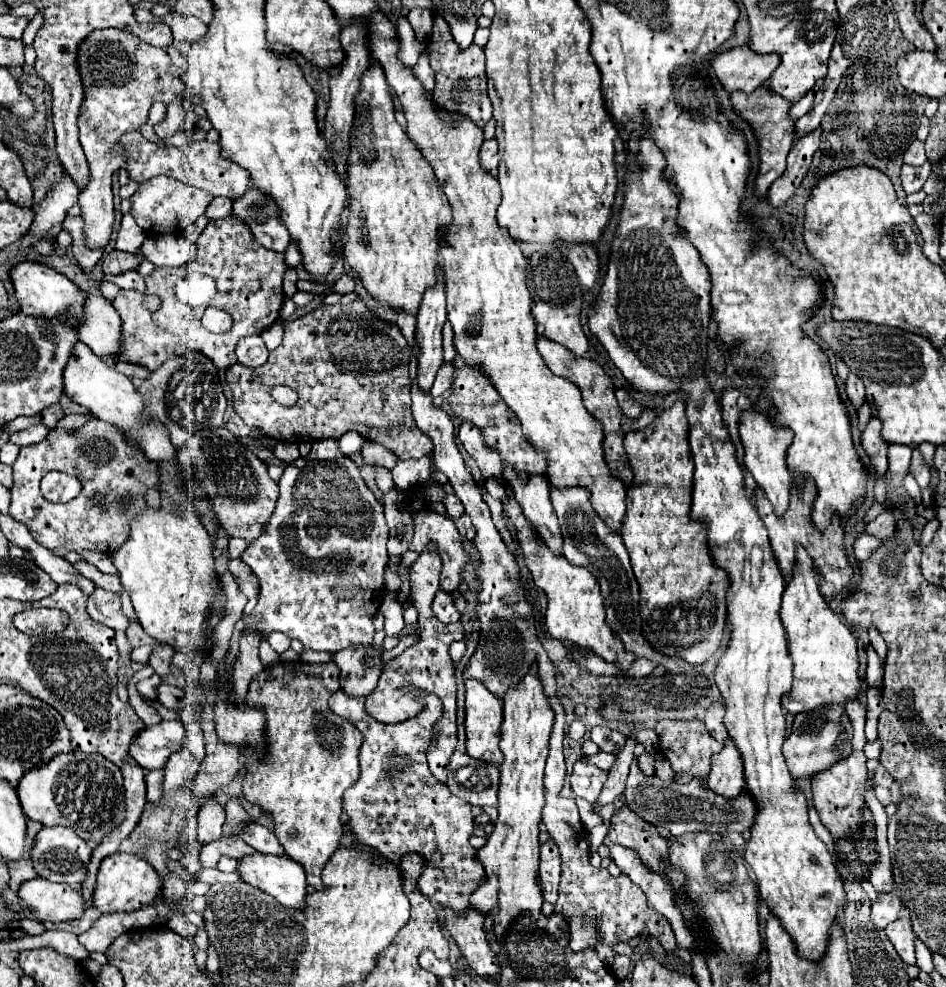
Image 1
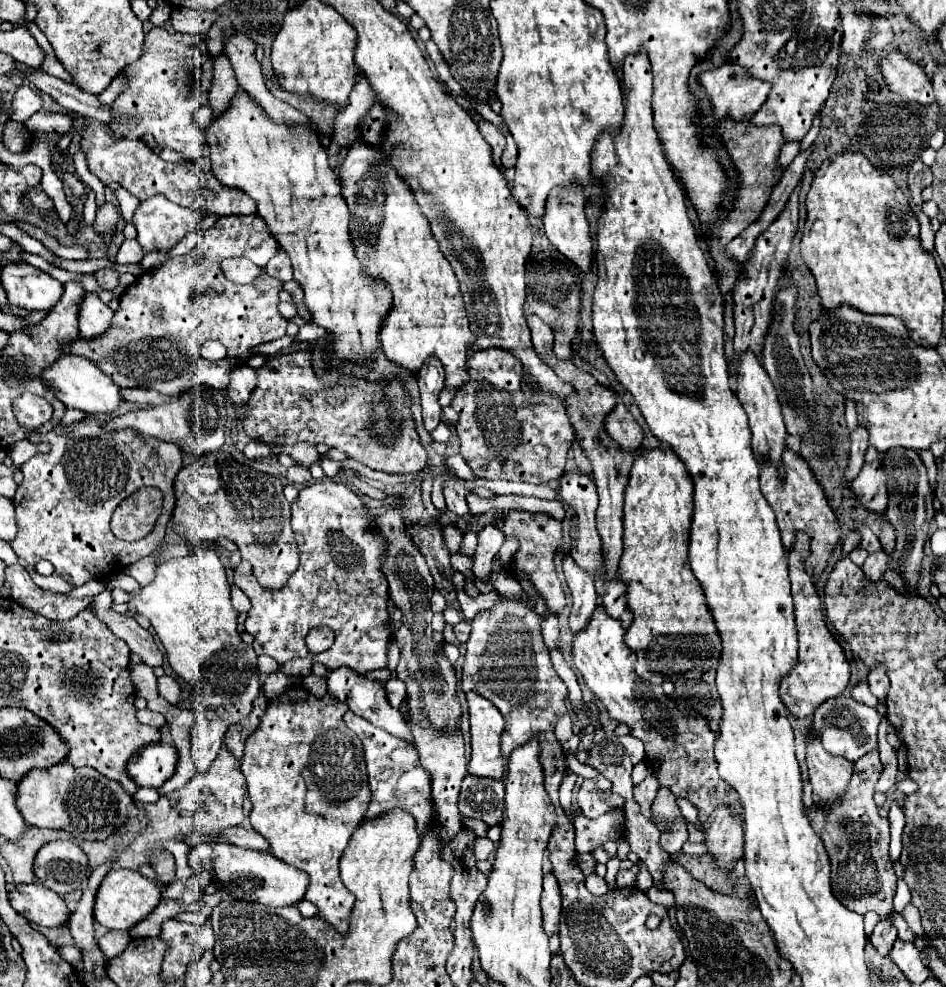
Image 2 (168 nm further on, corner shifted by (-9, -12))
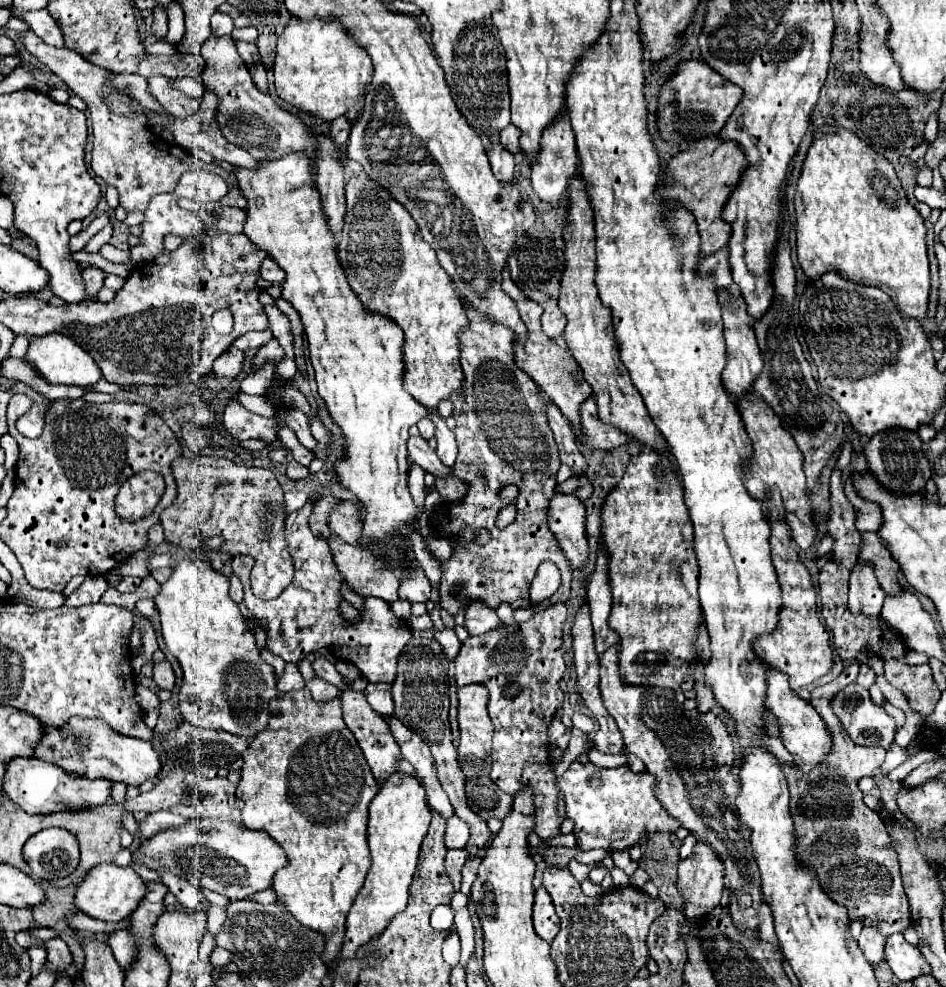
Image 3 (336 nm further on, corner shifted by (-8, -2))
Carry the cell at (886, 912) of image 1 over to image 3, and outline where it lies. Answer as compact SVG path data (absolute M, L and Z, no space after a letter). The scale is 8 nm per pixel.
M864 927L860 937L858 937L858 943L860 943L860 949L864 953L864 957L876 965L884 959L884 947L886 947L886 937L882 937L878 933L878 929L874 927Z

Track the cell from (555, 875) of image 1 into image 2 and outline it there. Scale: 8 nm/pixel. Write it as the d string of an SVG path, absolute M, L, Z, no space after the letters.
M551 873L543 879L543 895L541 895L541 911L543 911L543 929L551 937L559 933L559 917L561 917L561 897L559 883Z

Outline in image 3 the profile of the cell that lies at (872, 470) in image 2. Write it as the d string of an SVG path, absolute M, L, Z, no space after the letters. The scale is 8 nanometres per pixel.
M852 473L846 475L846 497L848 501L854 505L856 511L856 527L860 533L866 531L878 531L882 527L882 511L878 503L866 501L858 495L858 491L854 489L854 477Z

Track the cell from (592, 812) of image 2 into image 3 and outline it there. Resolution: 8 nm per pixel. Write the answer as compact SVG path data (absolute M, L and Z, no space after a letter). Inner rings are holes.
M574 761L570 769L556 779L556 785L564 793L566 815L574 821L574 835L578 847L584 851L594 847L620 851L636 845L642 835L650 837L660 831L676 833L680 829L678 821L674 821L674 817L670 817L670 813L662 809L662 803L656 797L656 777L650 773L636 775L630 771L628 765L606 769L592 763L582 765ZM594 771L602 773L602 787L598 789L588 785L588 775Z

